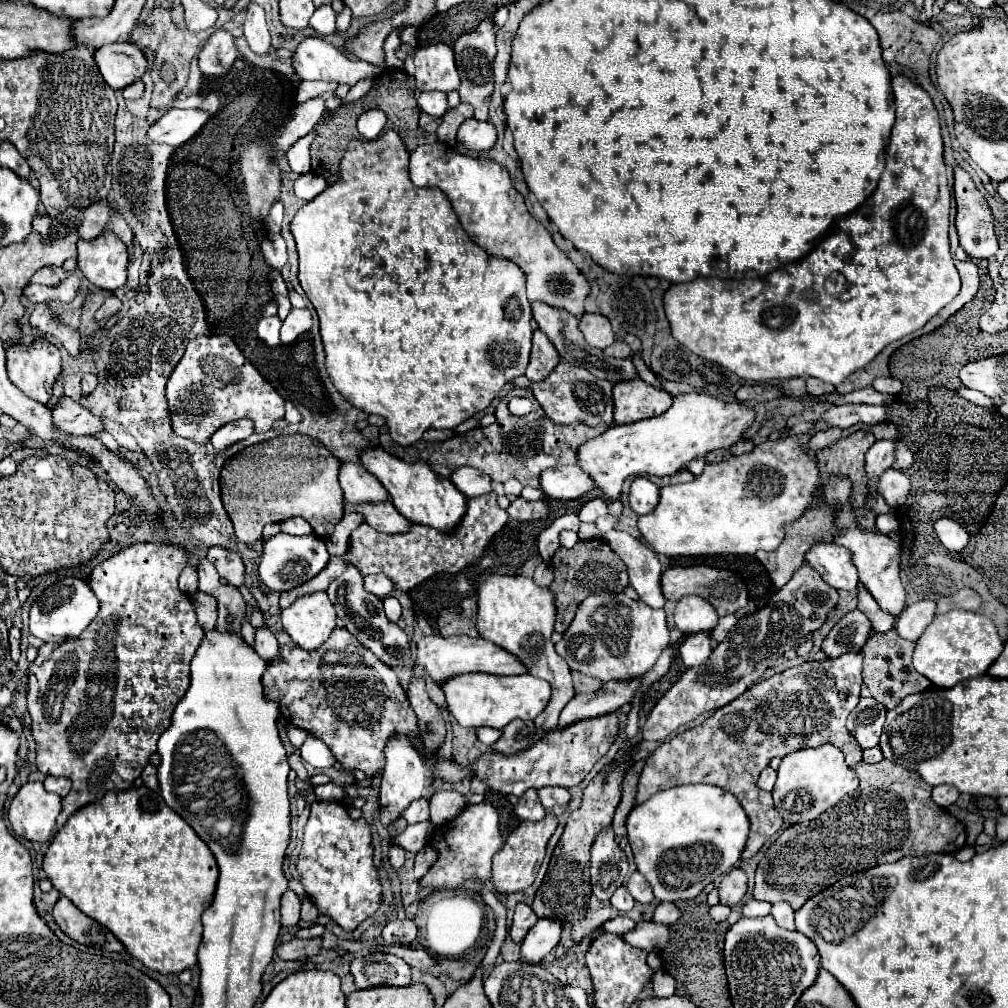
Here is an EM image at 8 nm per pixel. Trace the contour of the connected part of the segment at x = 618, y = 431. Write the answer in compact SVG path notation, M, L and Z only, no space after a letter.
M689 393L673 399L673 405L659 417L637 421L631 425L611 425L601 437L581 445L577 465L589 473L595 489L609 501L619 499L623 481L629 475L665 477L685 467L693 457L705 455L713 449L729 449L741 439L743 431L753 423L755 413L745 405L721 403L715 397L701 393Z

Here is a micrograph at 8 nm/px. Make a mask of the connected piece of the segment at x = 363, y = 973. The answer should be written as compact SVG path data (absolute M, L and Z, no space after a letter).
M371 953L367 957L353 959L351 975L357 989L411 983L411 967L391 953Z

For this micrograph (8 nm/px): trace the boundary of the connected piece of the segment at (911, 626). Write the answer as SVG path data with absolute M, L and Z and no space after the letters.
M925 599L917 601L913 605L907 605L905 613L901 613L899 621L895 623L895 631L899 633L901 639L917 641L917 637L925 631L925 627L933 621L935 617L935 601Z

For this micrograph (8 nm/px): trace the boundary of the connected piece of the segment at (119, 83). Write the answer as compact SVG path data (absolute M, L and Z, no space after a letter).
M111 43L95 51L93 55L105 83L113 89L119 91L137 79L147 69L147 61L141 53L141 49L133 43Z

